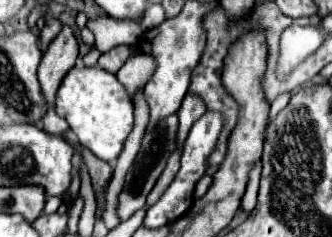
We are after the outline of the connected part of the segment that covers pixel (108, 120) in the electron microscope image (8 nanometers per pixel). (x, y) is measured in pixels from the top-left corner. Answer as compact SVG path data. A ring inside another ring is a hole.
M74 66L68 70L56 94L56 114L68 122L78 142L104 162L118 158L124 148L124 140L134 126L134 106L126 88L116 80L114 74L102 70L100 66Z

